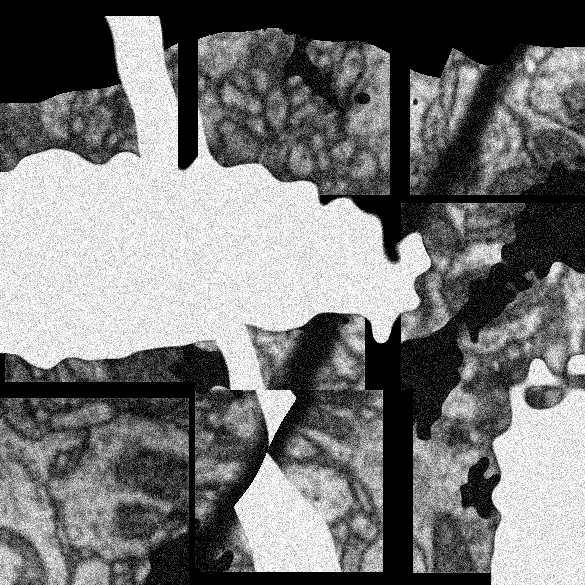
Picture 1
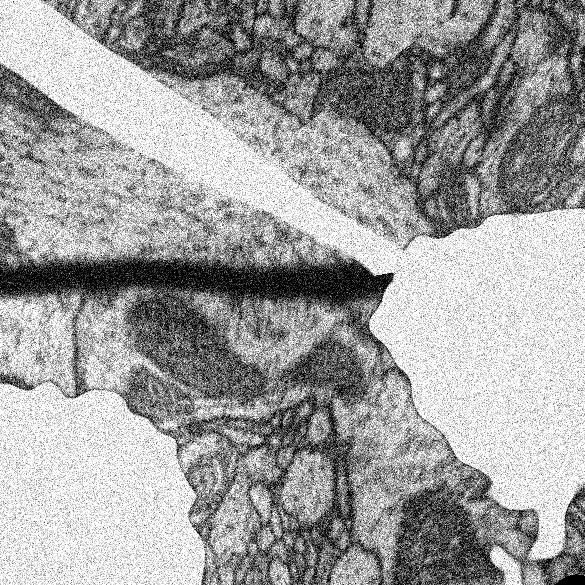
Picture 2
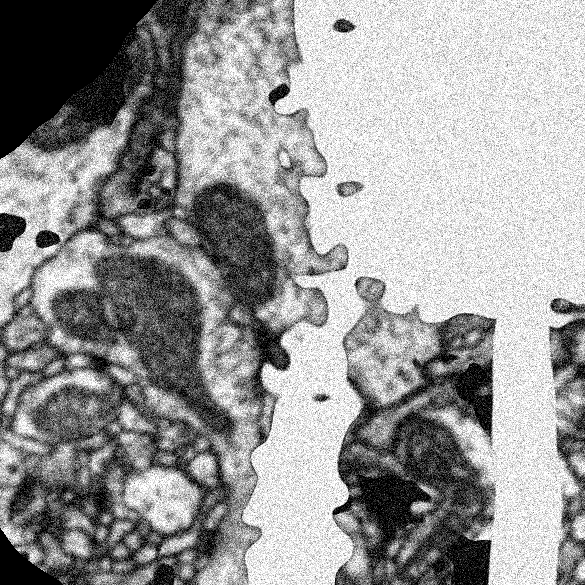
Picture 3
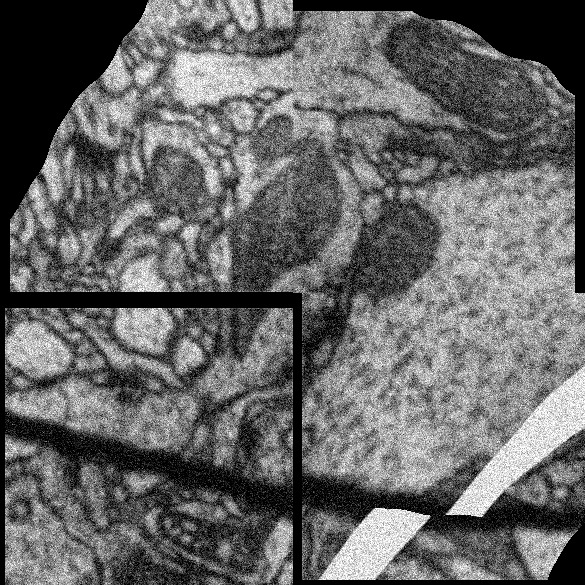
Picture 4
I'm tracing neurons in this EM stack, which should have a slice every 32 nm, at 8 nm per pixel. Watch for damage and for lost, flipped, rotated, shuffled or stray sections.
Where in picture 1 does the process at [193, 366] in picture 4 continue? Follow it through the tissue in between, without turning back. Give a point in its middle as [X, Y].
[301, 449]

